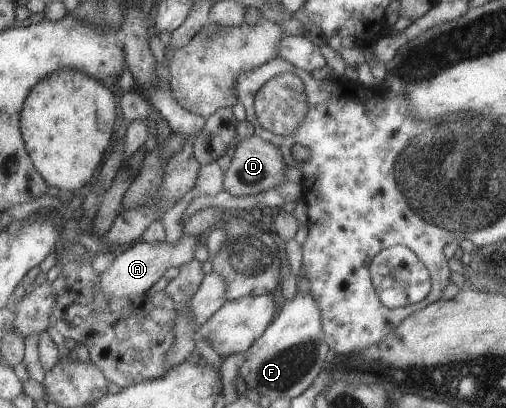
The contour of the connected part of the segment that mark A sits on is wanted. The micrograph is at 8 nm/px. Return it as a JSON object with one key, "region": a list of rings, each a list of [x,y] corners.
{"region":[[[181,235],[175,244],[162,241],[159,243],[145,243],[136,241],[120,255],[115,256],[110,266],[99,273],[99,289],[105,296],[134,297],[148,292],[149,288],[168,270],[170,266],[179,267],[194,259],[196,244],[204,243],[203,237],[198,235]]]}

